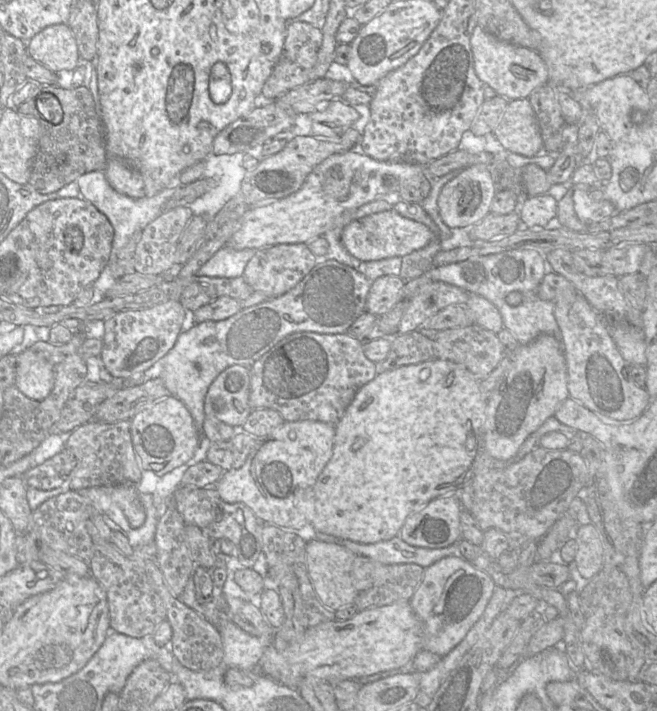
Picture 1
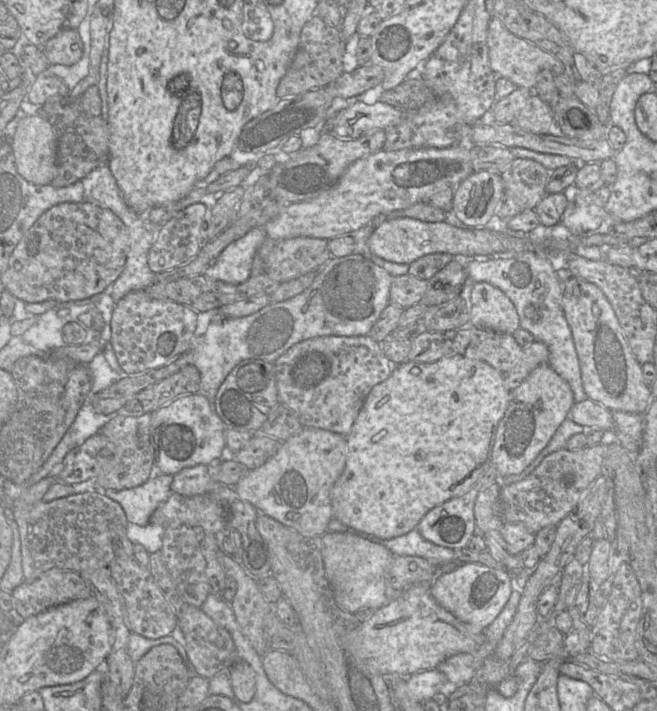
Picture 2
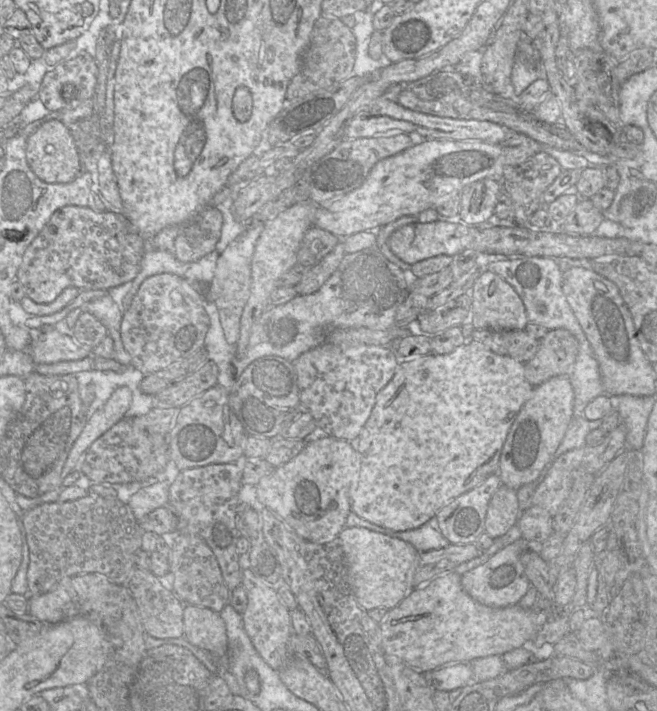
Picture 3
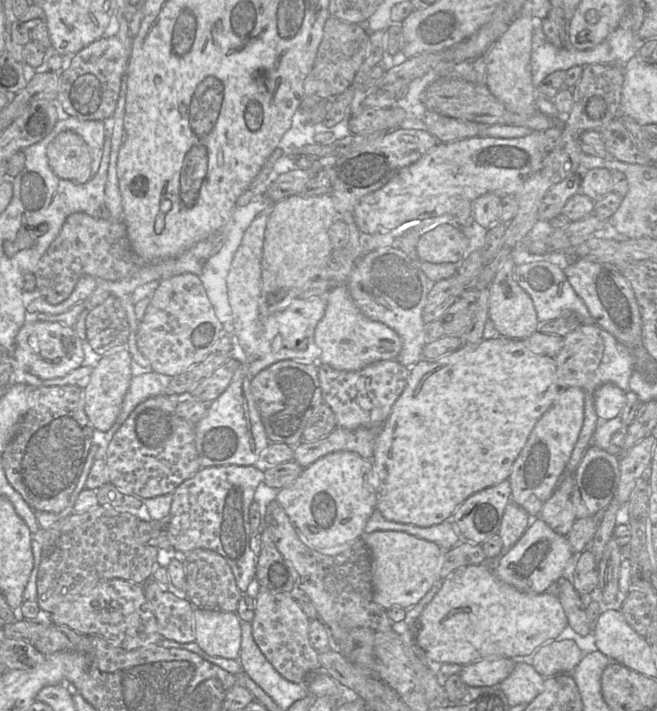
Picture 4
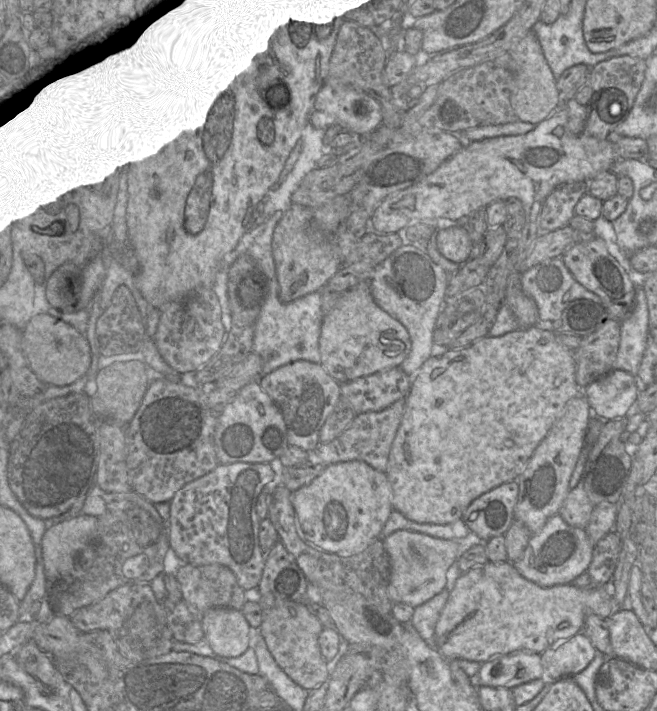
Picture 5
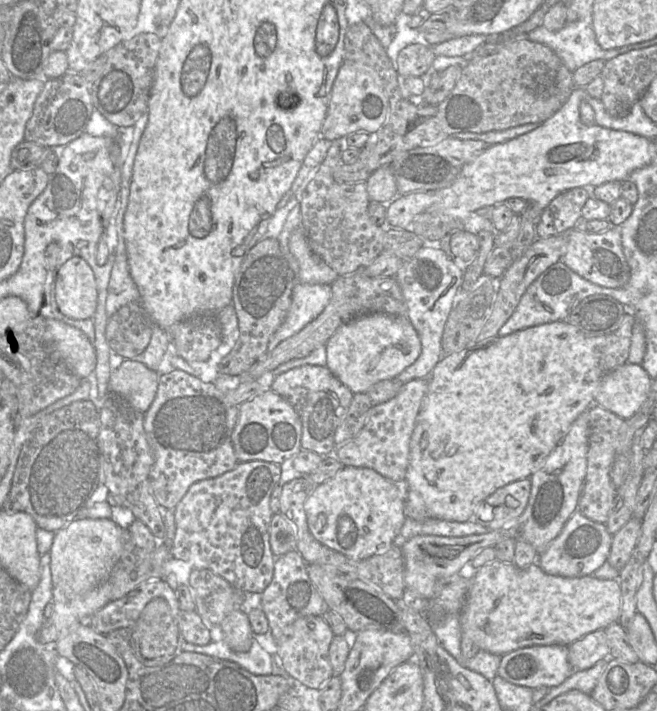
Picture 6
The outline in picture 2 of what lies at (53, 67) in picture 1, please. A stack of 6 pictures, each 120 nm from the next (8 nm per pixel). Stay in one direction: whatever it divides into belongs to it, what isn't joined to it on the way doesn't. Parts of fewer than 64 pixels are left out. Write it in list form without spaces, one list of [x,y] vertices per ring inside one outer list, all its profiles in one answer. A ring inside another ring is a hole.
[[[74,29],[60,31],[41,49],[50,64],[74,65],[83,55],[82,40]]]

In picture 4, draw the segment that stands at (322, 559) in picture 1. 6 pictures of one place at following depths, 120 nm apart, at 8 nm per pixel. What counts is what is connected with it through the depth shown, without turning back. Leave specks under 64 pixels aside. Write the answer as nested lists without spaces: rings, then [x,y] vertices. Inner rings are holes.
[[[378,530],[362,535],[372,554],[374,601],[387,609],[413,607],[441,579],[444,550],[436,543],[395,530]]]

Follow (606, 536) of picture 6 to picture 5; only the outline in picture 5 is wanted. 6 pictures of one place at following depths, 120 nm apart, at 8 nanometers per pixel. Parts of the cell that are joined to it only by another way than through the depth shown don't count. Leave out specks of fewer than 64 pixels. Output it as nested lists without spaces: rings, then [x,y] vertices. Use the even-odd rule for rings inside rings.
[[[557,514],[550,517],[538,533],[531,535],[522,558],[514,565],[525,579],[539,586],[570,584],[588,569],[594,545],[585,529],[567,524]]]

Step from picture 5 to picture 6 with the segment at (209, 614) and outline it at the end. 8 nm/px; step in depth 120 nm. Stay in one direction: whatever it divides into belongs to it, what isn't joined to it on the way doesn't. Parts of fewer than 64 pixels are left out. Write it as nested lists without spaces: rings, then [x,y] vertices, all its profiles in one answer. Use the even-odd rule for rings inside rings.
[[[241,609],[230,612],[219,626],[223,633],[223,640],[233,651],[249,651],[254,632],[248,616]]]

